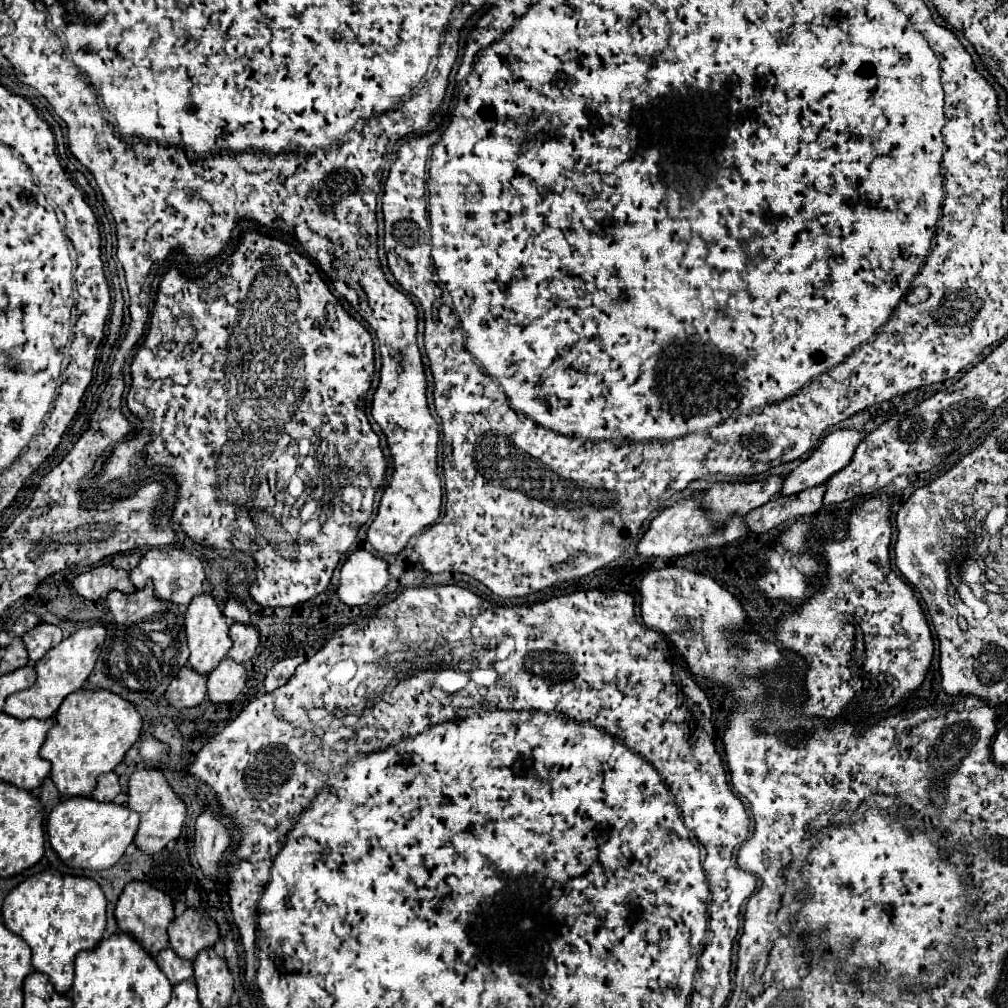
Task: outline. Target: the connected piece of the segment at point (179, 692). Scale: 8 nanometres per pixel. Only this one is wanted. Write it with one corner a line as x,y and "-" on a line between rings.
184,667
176,681
170,683
166,691
166,701
176,707
176,709
186,709
186,707
196,707
204,701
206,695
206,677
194,673
190,667

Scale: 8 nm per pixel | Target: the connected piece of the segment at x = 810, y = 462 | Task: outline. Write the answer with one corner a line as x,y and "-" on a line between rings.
838,429
828,433
814,453
786,475
780,495
798,495
804,489
824,483
850,463
852,453
862,439
864,433
856,429

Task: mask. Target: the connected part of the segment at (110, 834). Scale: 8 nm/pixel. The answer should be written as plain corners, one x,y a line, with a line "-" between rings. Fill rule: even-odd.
70,797
52,809
46,819
46,831
52,849
64,865
74,869
102,871
118,863
126,847
132,843
138,823
140,815
130,811
126,805
98,803
90,797

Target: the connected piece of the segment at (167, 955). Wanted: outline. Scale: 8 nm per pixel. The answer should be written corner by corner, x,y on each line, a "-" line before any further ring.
172,949
160,951
160,955
156,955
156,963
158,963
158,967
162,969
162,973
168,977
168,981
170,981
172,985
174,985
174,983
188,981
188,979
192,979
192,975
194,975
192,963
180,959

